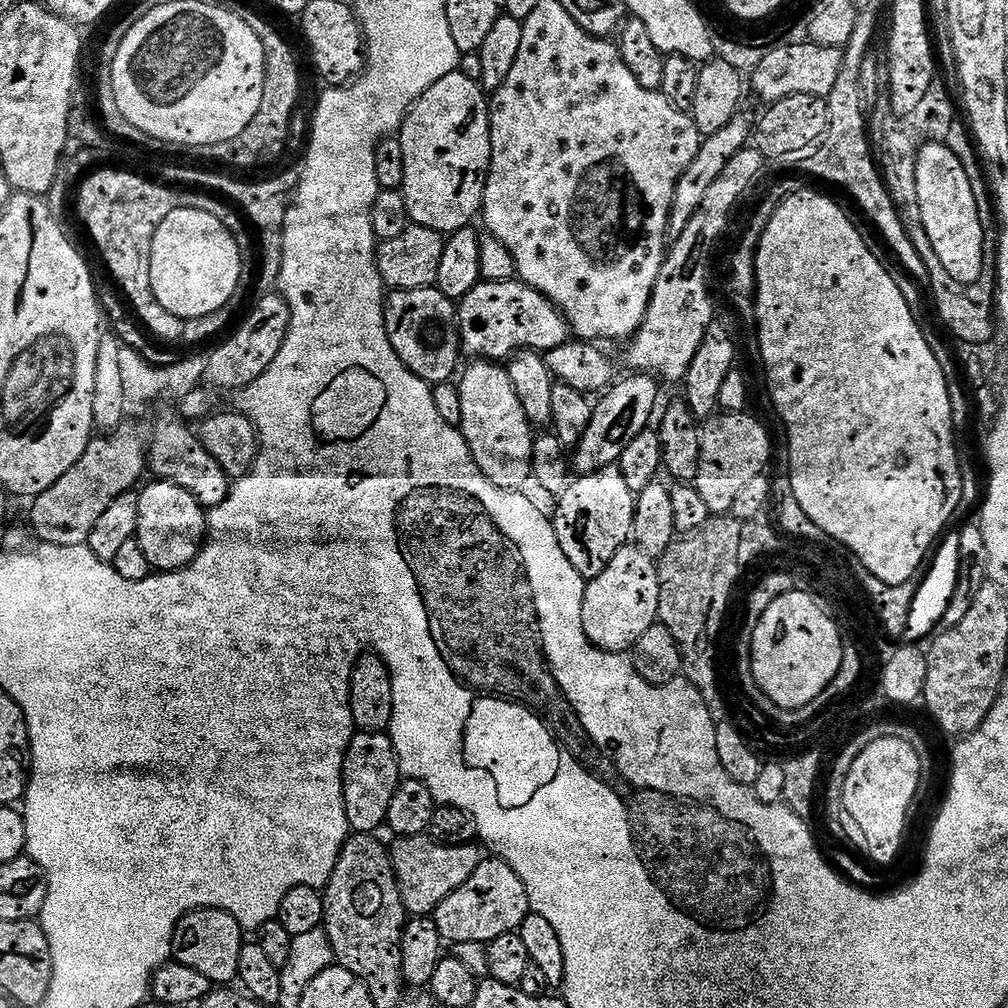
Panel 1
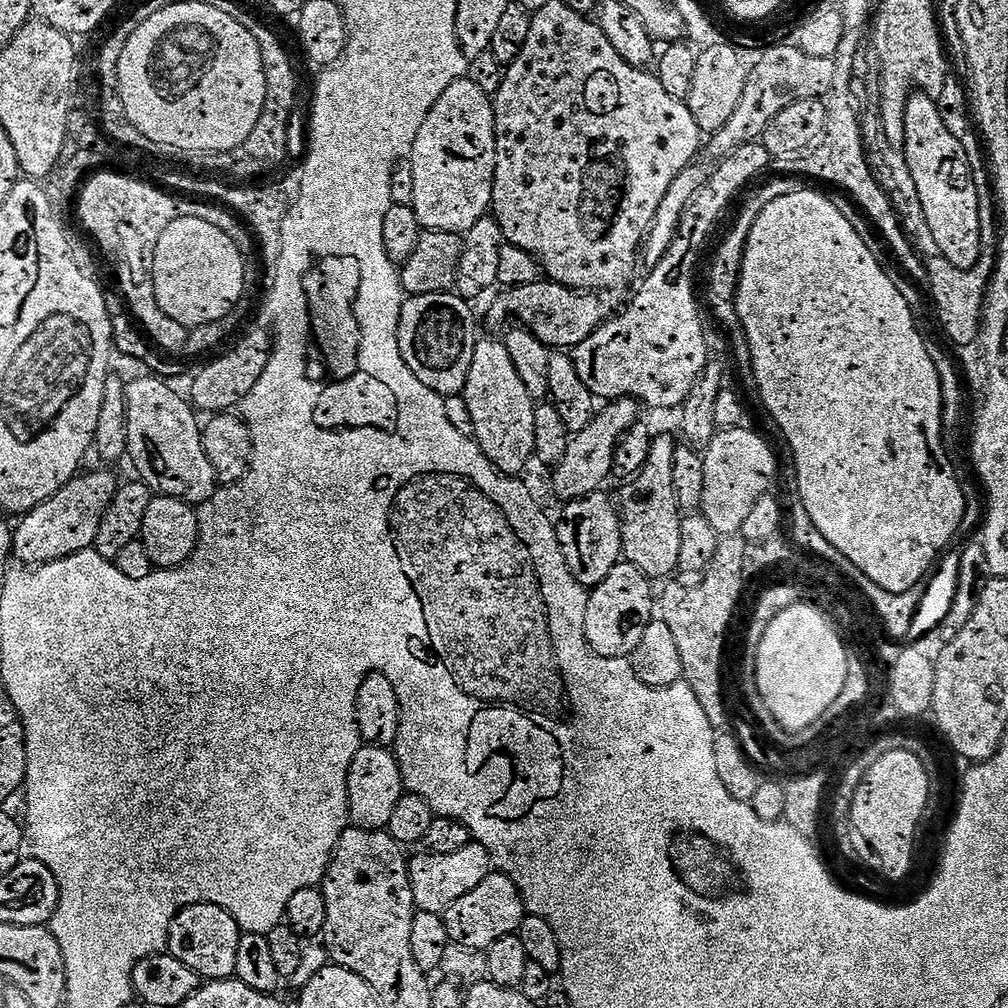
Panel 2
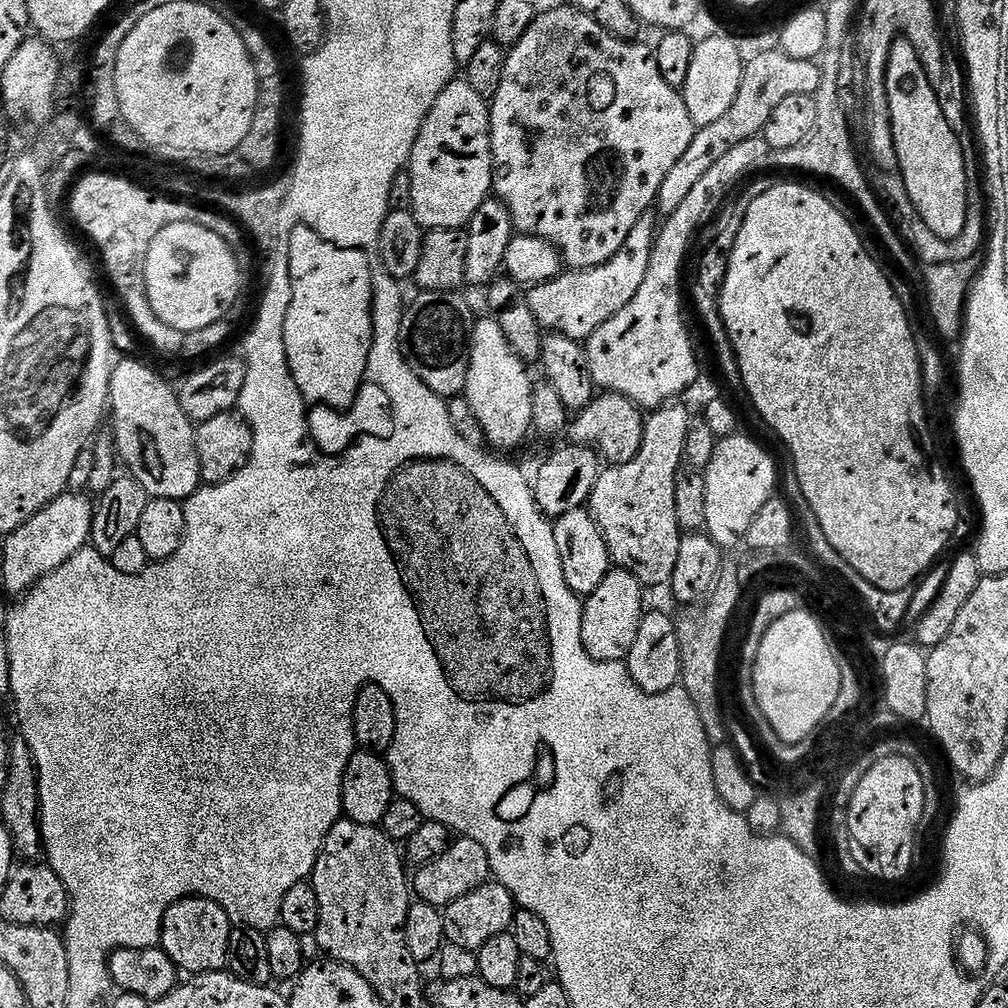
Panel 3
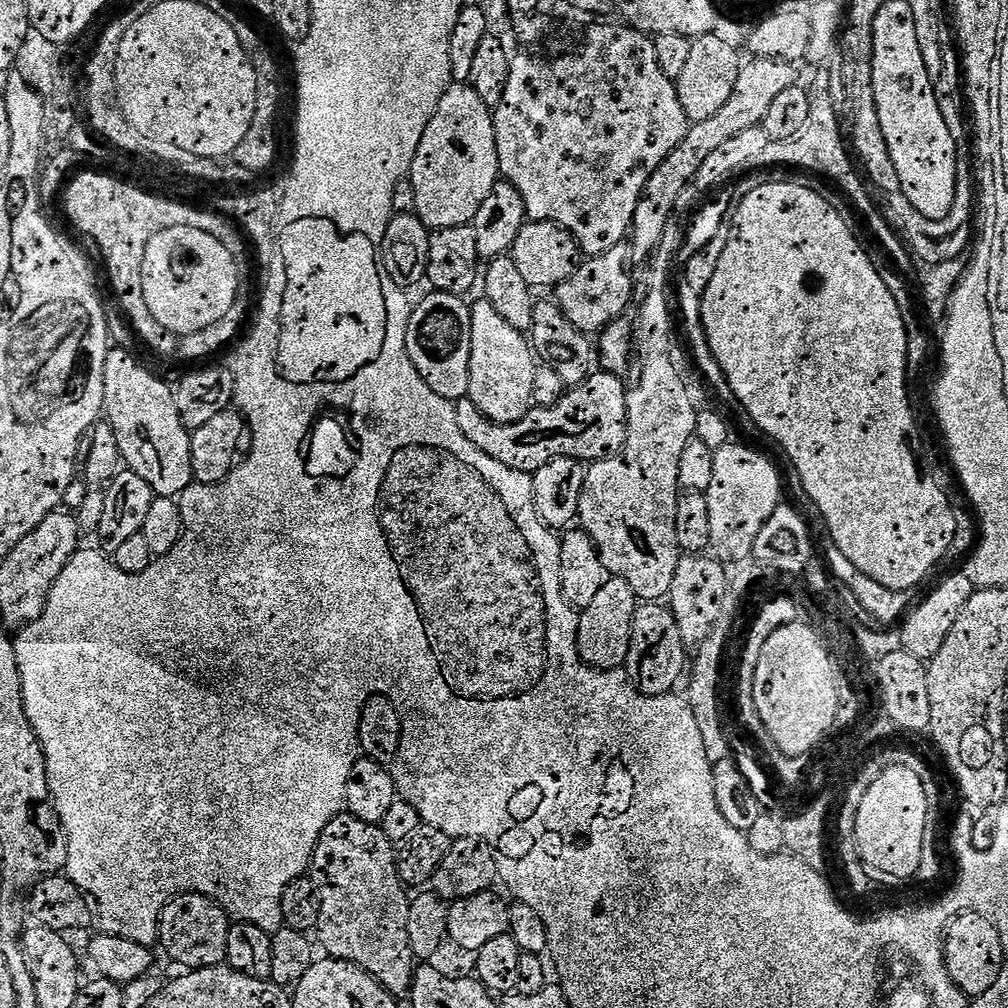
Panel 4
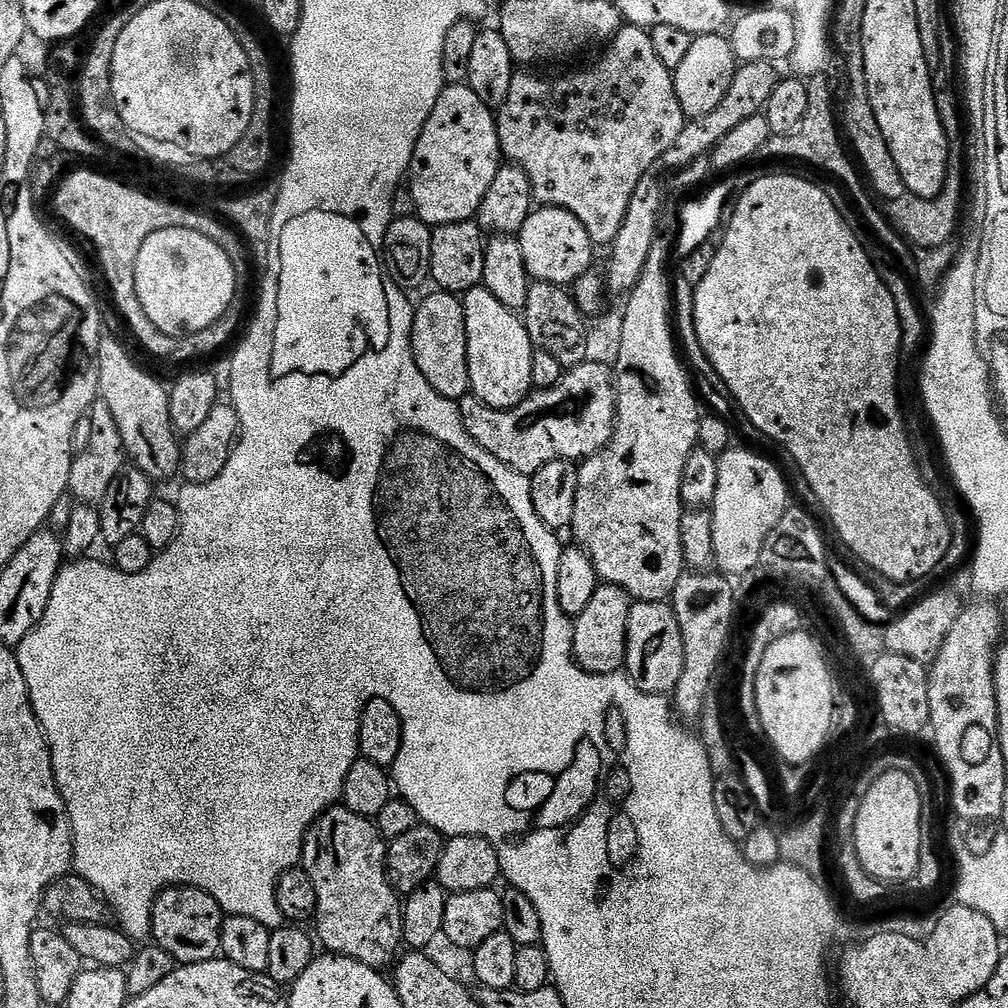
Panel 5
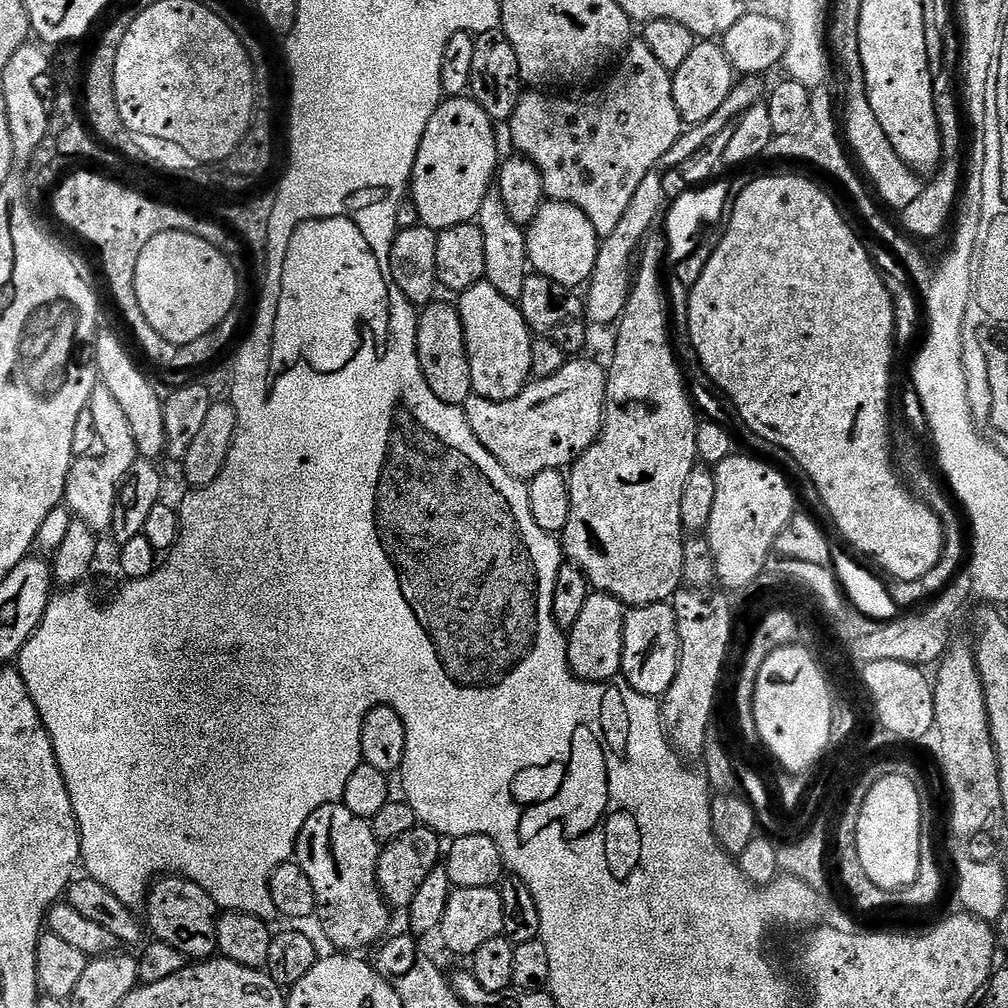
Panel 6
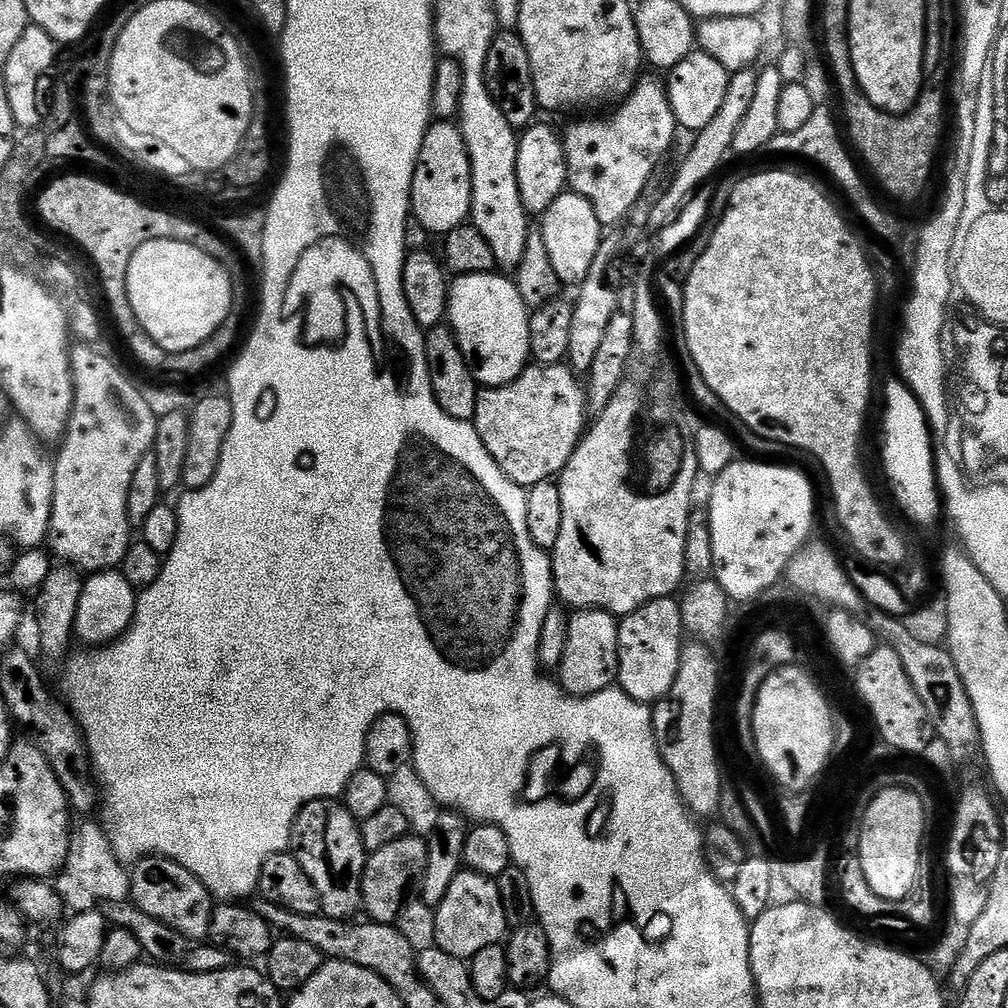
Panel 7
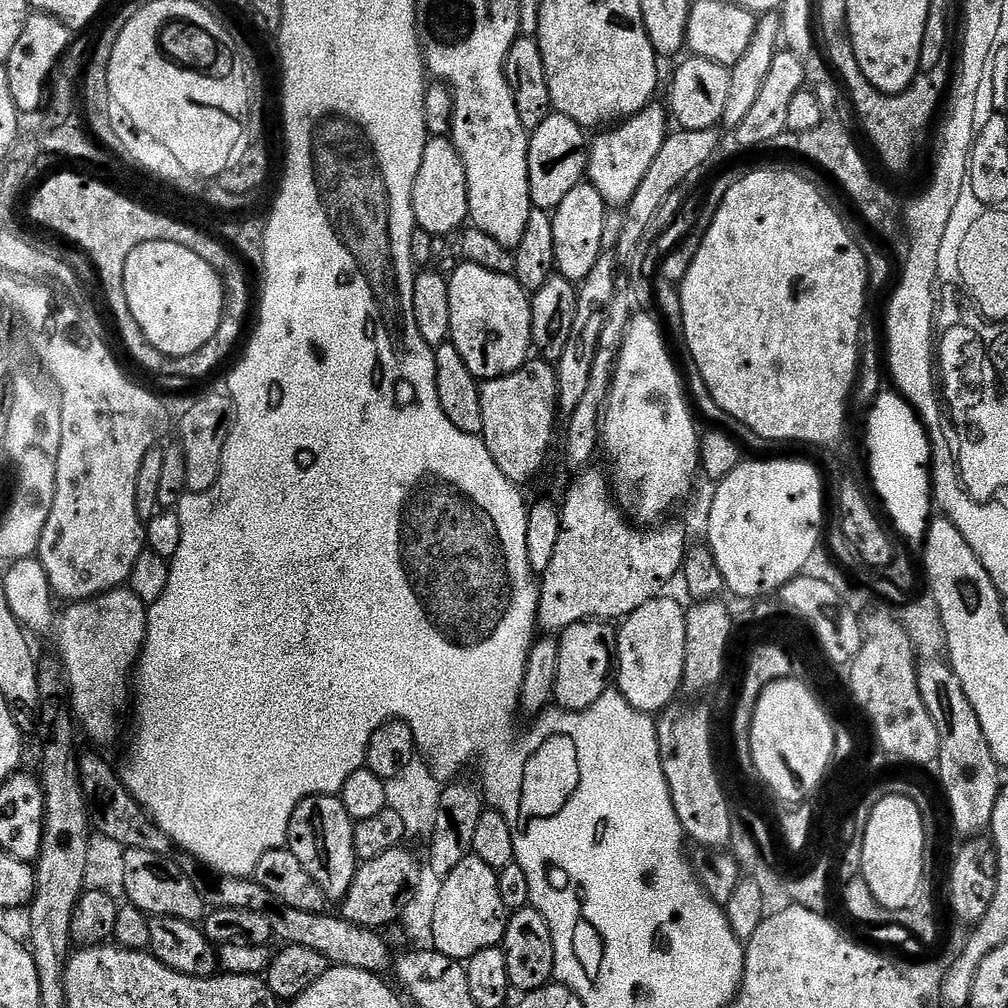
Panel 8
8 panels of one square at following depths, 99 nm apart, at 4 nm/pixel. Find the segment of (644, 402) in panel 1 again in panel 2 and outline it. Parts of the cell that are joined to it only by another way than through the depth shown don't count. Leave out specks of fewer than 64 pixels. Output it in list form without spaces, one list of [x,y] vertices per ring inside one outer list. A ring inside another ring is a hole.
[[[630,396],[621,400],[605,403],[597,411],[595,418],[586,426],[586,430],[575,433],[566,446],[566,454],[560,464],[555,465],[552,476],[552,488],[561,496],[561,501],[580,500],[592,492],[601,491],[605,487],[604,479],[613,475],[612,463],[616,457],[616,447],[629,432],[633,424],[641,419],[641,405]]]

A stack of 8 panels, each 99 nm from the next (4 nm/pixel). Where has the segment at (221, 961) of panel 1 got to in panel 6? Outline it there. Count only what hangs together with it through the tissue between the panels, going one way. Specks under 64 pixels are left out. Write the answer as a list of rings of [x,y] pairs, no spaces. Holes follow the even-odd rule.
[[[175,874],[165,875],[157,879],[149,887],[146,897],[146,909],[148,908],[148,924],[157,941],[168,943],[187,958],[196,962],[203,962],[217,955],[216,925],[218,909],[216,904],[192,880],[186,880],[183,876]]]

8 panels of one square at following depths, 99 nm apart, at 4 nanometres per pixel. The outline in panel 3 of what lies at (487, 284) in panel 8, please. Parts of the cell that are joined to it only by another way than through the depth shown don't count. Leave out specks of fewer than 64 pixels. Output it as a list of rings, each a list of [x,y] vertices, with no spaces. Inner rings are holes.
[[[491,318],[477,319],[472,330],[472,353],[468,363],[468,377],[462,393],[474,418],[484,431],[484,439],[496,448],[516,448],[528,432],[533,431],[530,402],[532,401],[533,377],[528,377],[529,365],[510,350],[506,334]]]

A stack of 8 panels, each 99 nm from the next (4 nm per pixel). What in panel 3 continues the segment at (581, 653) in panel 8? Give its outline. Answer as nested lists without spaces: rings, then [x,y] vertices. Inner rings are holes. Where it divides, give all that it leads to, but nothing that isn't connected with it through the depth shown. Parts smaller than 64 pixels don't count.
[[[612,570],[606,578],[602,578],[602,586],[598,586],[594,594],[586,597],[583,601],[582,642],[590,658],[607,664],[627,661],[634,646],[634,638],[638,638],[638,626],[646,611],[644,592],[645,585],[638,578],[634,578],[634,574]]]

